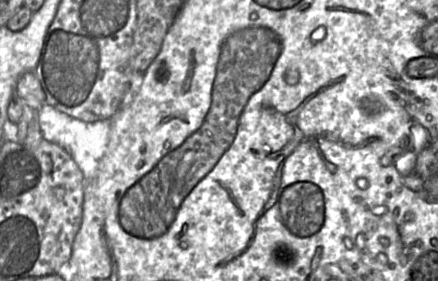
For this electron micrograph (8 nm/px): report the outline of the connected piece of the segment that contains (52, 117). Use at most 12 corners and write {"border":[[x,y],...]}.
{"border":[[44,103],[42,137],[65,149],[86,182],[105,154],[110,119],[84,122]]}

